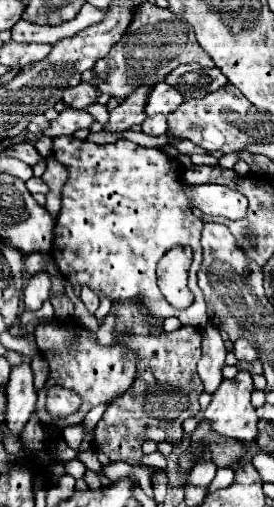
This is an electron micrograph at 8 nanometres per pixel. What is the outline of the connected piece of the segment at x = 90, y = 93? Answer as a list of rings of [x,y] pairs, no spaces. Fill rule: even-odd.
[[[80,81],[76,87],[64,89],[64,103],[72,109],[86,109],[98,101],[98,89],[92,83]]]

